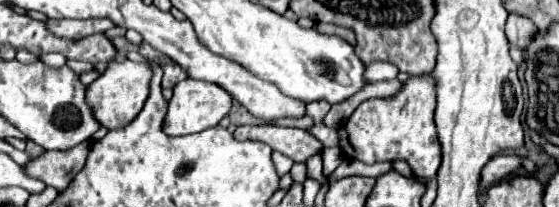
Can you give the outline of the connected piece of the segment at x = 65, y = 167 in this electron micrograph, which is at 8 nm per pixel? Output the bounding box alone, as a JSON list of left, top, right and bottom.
[24,139,92,191]

